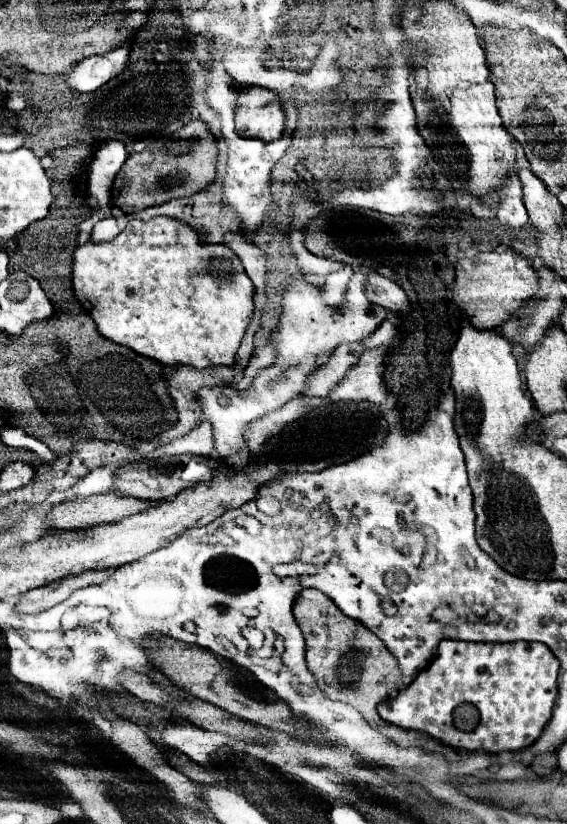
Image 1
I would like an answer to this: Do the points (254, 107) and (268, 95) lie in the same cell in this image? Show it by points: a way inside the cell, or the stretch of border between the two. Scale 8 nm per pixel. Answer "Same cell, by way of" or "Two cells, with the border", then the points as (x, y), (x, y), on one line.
Same cell, by way of (252, 105)

